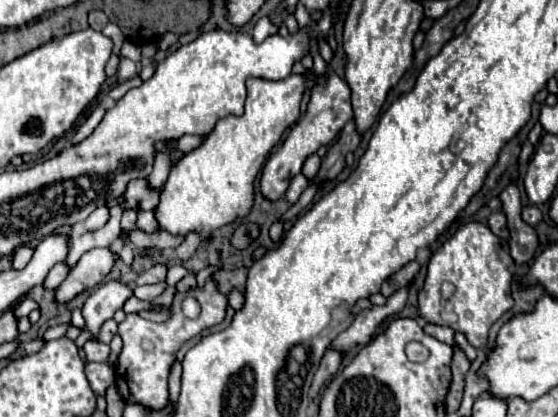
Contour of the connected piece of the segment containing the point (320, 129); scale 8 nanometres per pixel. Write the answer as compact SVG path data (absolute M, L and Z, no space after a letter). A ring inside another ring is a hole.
M313 42L311 56L313 56L313 62L315 62L313 64L313 76L317 80L315 80L315 86L311 90L311 100L307 104L307 112L291 128L285 142L267 158L267 162L263 166L263 172L261 172L259 190L261 190L263 198L271 200L271 202L279 200L285 194L291 178L301 172L301 166L303 166L305 158L311 156L313 152L317 152L319 146L329 144L339 134L339 130L353 118L351 116L351 90L349 90L347 82L343 78L339 78L335 72L331 72L329 64L325 64L323 58L319 56L319 50L317 50L315 42Z

